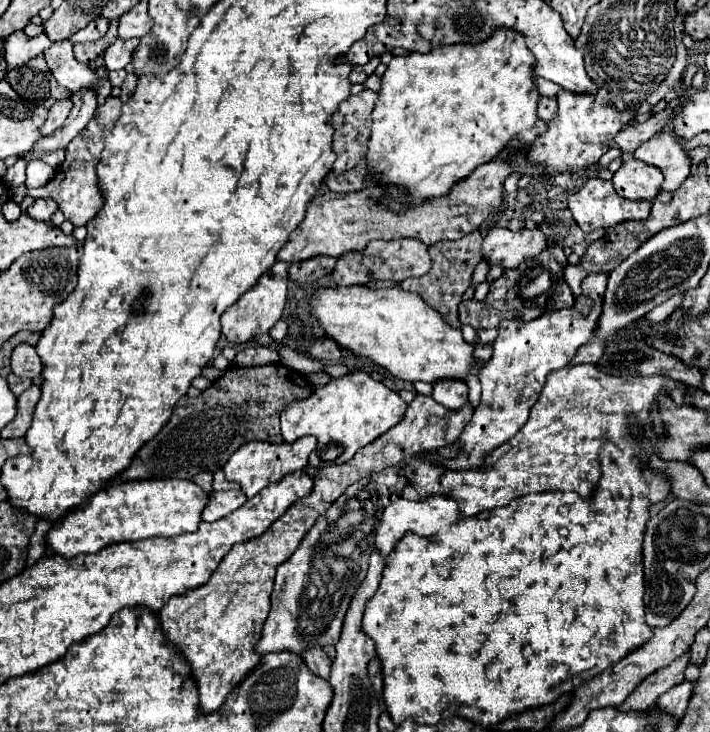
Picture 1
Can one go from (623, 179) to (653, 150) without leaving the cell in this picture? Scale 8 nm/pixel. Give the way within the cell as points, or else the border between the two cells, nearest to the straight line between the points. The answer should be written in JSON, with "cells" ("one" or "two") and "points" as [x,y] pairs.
{"cells":"two","points":[[632,157],[636,160],[650,163],[663,172],[664,181],[660,186],[661,194]]}

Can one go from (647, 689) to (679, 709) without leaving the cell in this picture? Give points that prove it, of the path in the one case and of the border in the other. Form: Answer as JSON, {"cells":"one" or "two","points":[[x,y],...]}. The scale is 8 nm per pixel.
{"cells":"two","points":[[655,705],[661,695],[664,695],[671,687],[677,686],[685,680]]}

